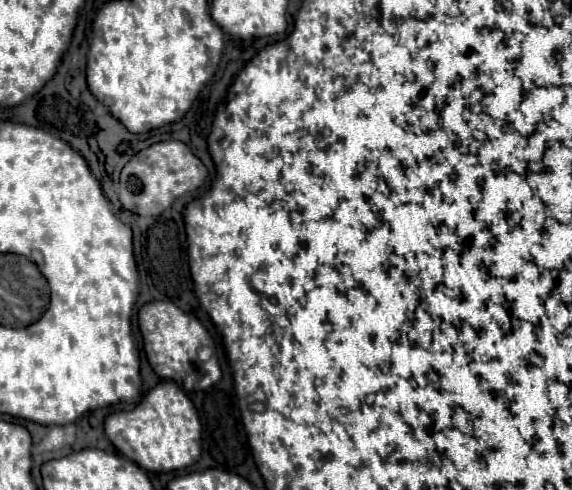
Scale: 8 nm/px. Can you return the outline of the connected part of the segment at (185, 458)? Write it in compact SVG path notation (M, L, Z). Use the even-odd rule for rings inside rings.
M170 380L154 386L132 412L118 412L108 416L104 430L124 458L136 462L148 472L180 470L192 466L200 458L202 426L198 422L198 414L184 390Z

